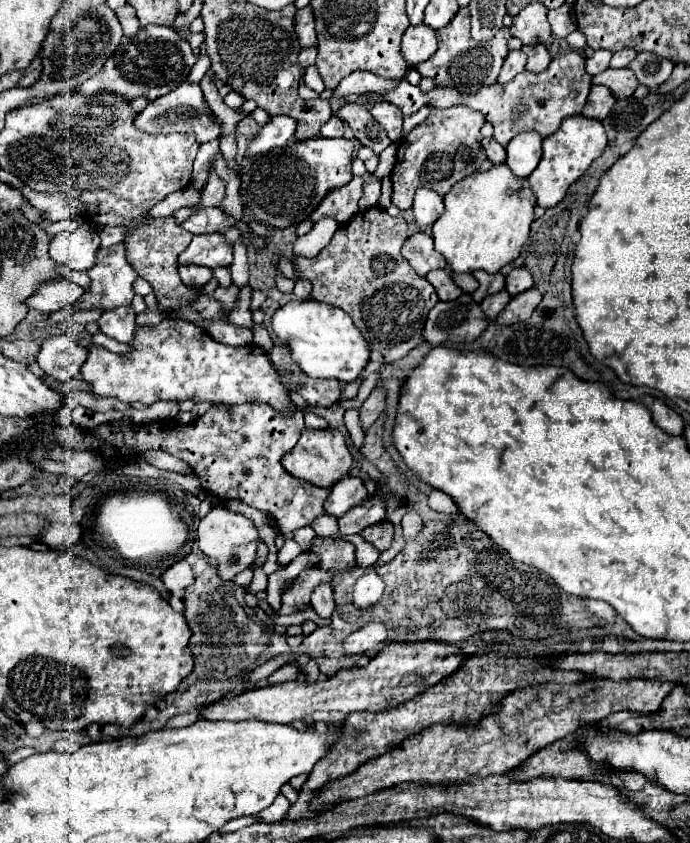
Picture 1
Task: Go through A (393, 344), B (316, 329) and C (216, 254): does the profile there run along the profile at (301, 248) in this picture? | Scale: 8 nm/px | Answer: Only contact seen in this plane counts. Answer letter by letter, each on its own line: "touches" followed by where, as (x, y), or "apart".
A: touches (321, 250)
B: apart
C: apart

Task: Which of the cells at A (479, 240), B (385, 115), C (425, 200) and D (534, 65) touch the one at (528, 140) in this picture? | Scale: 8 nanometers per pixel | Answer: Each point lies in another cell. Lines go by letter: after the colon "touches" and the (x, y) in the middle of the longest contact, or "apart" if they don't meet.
A: touches (513, 172)
B: apart
C: apart
D: apart

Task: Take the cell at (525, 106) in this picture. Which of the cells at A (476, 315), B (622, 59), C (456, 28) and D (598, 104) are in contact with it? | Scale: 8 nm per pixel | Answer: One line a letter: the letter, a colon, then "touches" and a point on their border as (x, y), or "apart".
A: apart
B: apart
C: touches (464, 93)
D: touches (586, 99)

